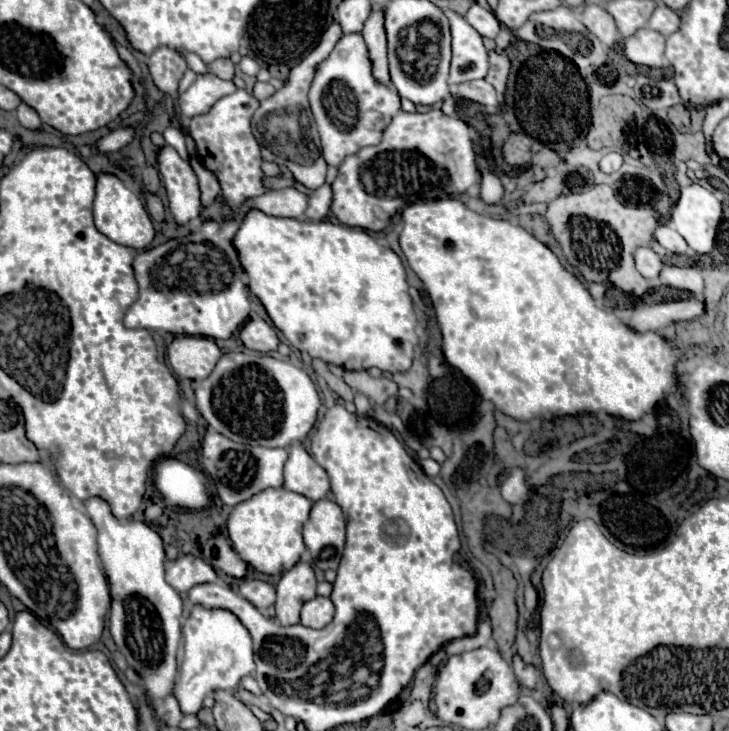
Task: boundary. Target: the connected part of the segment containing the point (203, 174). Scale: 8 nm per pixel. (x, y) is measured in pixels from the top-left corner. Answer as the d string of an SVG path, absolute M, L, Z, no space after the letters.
M192 158L190 164L198 176L198 184L202 192L202 206L210 206L216 200L216 196L220 194L220 182L198 158Z

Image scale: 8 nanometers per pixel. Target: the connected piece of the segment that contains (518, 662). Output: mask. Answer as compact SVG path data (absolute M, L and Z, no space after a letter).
M514 654L514 658L512 658L512 668L522 686L526 686L526 688L536 686L536 668L532 664L526 664L518 654Z

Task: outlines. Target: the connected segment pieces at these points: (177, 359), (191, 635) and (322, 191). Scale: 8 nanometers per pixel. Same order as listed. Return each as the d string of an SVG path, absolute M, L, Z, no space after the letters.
M176 336L168 346L168 362L178 376L204 380L216 366L222 350L214 340L200 336Z
M196 604L182 626L184 662L176 680L174 694L184 714L194 714L202 708L202 700L214 690L234 690L244 676L254 670L252 636L230 610L204 608Z
M324 184L308 196L308 208L304 216L308 220L324 220L330 210L330 204L332 204L332 188L330 184Z

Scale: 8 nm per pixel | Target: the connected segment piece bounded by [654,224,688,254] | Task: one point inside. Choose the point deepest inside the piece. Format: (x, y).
(671, 240)

